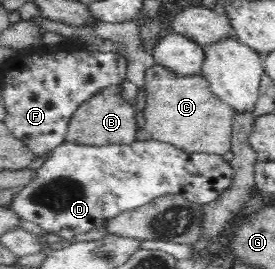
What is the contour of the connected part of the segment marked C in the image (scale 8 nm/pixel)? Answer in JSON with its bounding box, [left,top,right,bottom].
[143,63,234,155]

